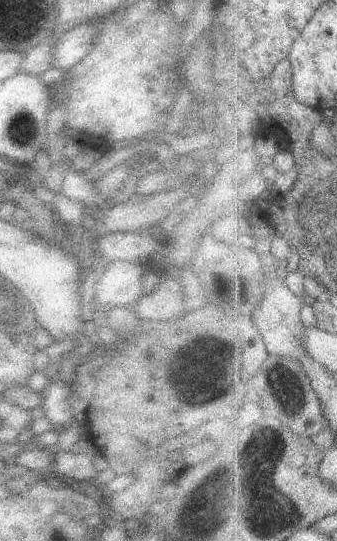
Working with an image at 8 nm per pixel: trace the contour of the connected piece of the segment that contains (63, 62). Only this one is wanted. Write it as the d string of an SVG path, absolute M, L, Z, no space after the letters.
M80 25L70 29L68 35L60 37L54 45L54 67L60 67L64 71L70 71L72 65L76 65L92 47L92 27Z

